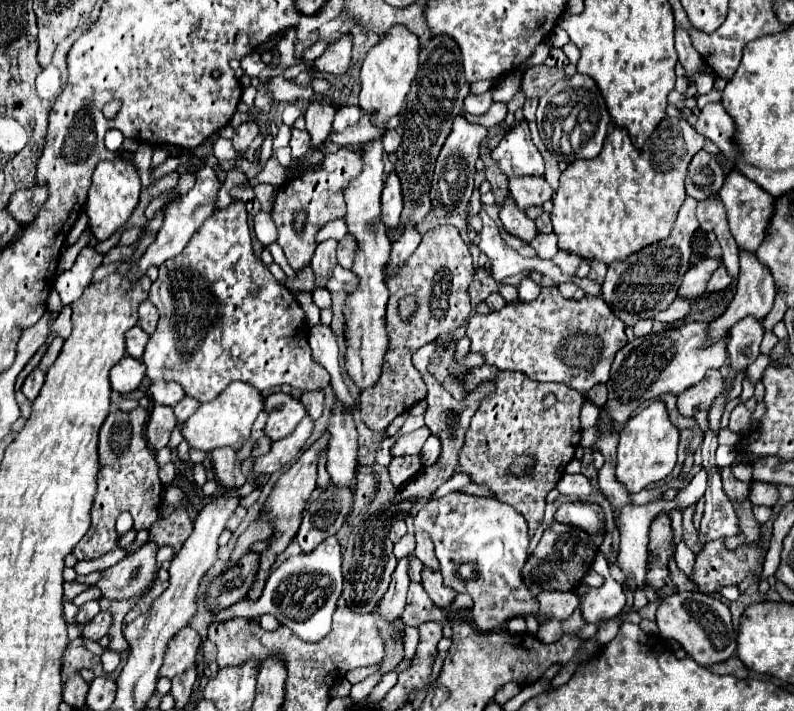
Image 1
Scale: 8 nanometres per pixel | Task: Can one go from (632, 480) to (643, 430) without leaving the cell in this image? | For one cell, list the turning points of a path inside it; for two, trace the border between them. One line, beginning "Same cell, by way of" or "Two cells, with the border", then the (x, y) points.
Same cell, by way of (637, 455)

